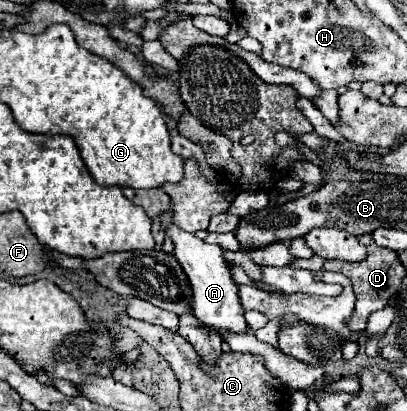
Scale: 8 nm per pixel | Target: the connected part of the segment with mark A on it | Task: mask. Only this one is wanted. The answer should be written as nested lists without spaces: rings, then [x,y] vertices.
[[[170,224],[166,228],[166,236],[172,238],[174,242],[174,256],[180,262],[180,266],[184,268],[190,284],[192,284],[192,292],[194,292],[194,300],[192,300],[192,310],[194,316],[202,322],[208,324],[214,330],[230,330],[230,332],[246,332],[248,326],[244,322],[244,308],[240,304],[238,298],[238,286],[232,280],[230,268],[222,258],[222,248],[218,244],[208,244],[204,240],[200,240],[196,234],[188,234],[184,230],[180,230],[176,224]]]

